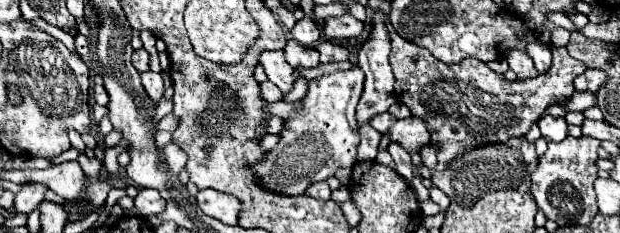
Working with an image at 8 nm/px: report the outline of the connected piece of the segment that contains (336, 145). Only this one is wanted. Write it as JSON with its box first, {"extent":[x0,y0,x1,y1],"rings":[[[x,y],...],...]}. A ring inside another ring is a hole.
{"extent":[255,69,363,195],"rings":[[[349,69],[349,71],[337,71],[335,75],[323,75],[309,83],[307,95],[303,97],[303,111],[299,115],[293,115],[285,119],[285,131],[281,131],[281,143],[273,147],[265,161],[255,165],[255,173],[261,179],[261,183],[279,193],[293,193],[301,195],[311,183],[325,181],[327,177],[335,175],[341,167],[353,167],[357,163],[357,145],[359,145],[359,131],[355,123],[355,107],[359,103],[361,91],[363,91],[363,73],[361,69]]]}

